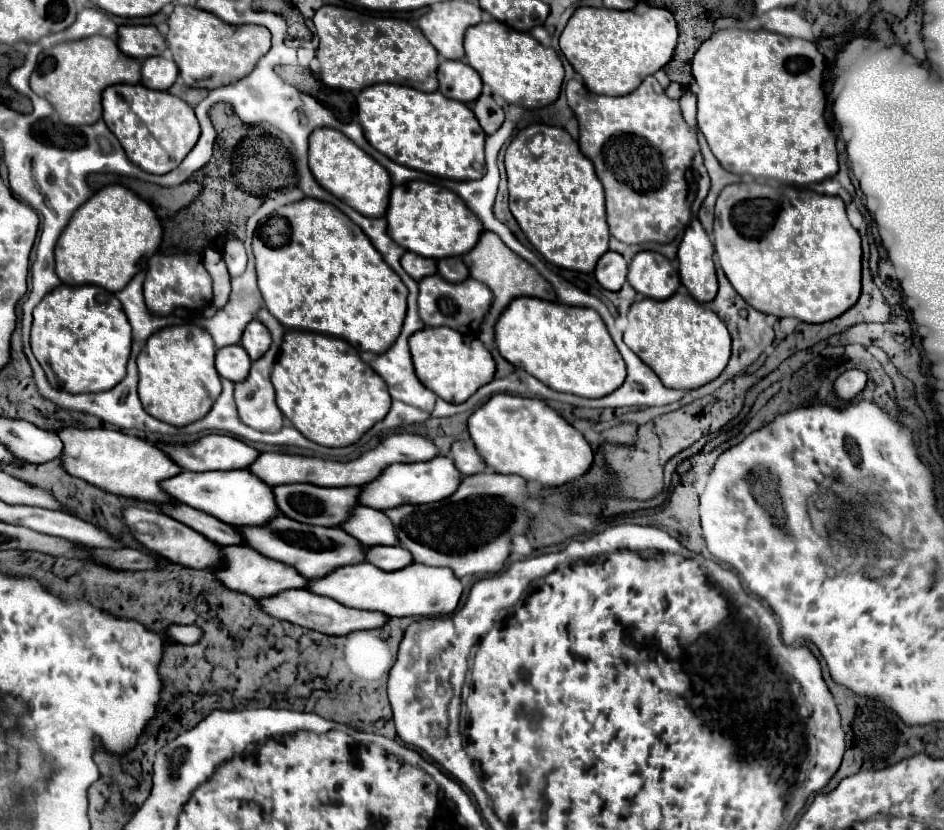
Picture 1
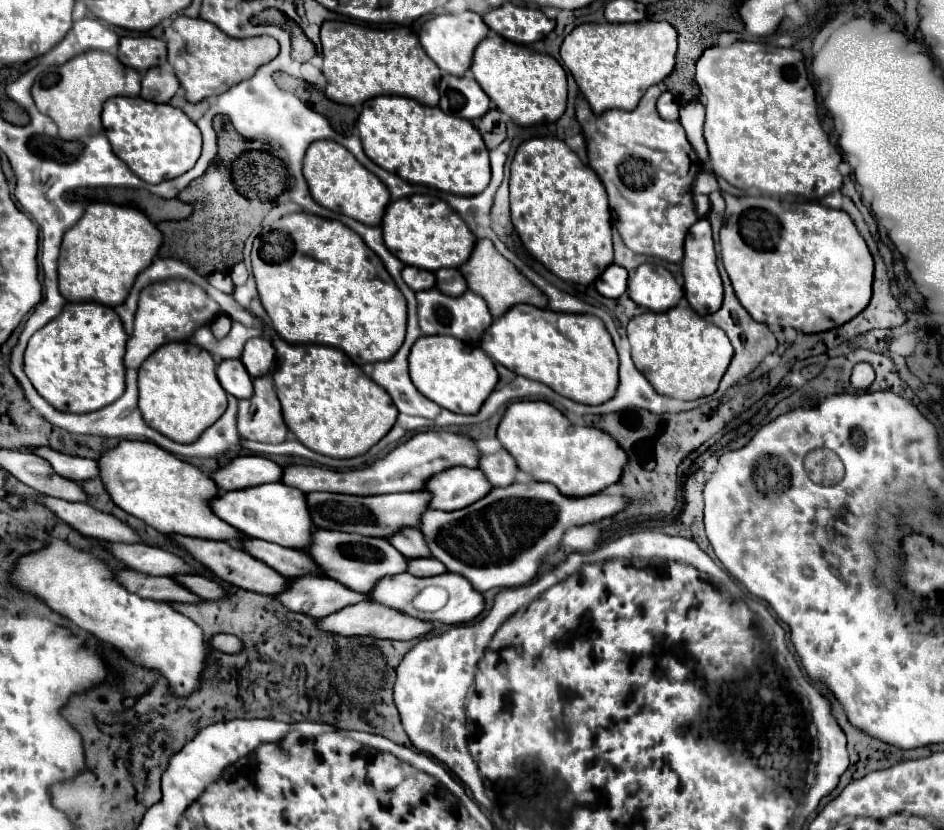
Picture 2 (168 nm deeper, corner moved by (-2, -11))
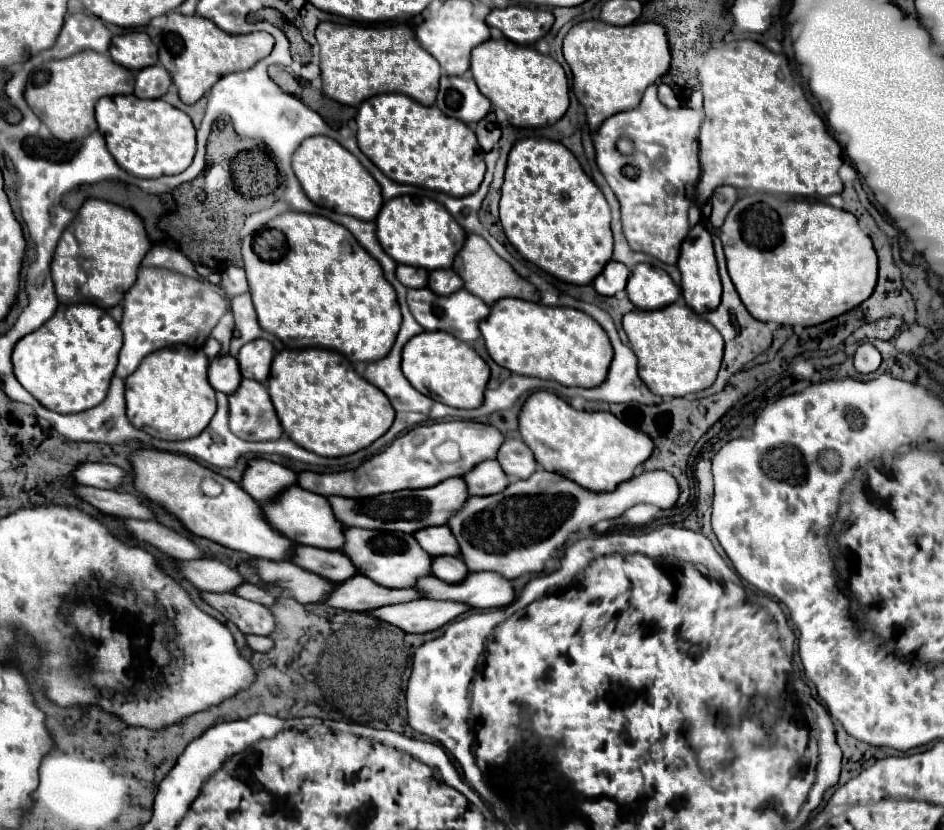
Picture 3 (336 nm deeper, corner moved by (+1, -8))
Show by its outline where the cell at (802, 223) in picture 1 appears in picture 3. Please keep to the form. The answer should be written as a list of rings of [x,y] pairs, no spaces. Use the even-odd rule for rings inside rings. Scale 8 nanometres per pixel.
[[[757,192],[743,196],[729,210],[723,226],[717,230],[723,242],[727,270],[749,314],[761,322],[777,322],[789,326],[815,326],[837,318],[861,302],[865,302],[877,282],[877,254],[871,238],[859,228],[851,212],[821,202],[787,200],[781,202],[773,194]]]

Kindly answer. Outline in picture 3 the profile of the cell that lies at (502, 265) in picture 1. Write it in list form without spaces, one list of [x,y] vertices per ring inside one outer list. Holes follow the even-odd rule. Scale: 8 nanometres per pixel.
[[[477,234],[467,236],[465,246],[455,256],[453,270],[463,278],[465,290],[479,296],[487,306],[493,306],[501,298],[521,298],[521,300],[529,300],[529,302],[539,302],[539,298],[541,298],[537,288],[531,282],[527,282],[525,278],[521,278],[511,268],[511,264],[505,262],[501,256],[497,256],[497,252],[493,252],[493,248],[489,248],[487,240]]]

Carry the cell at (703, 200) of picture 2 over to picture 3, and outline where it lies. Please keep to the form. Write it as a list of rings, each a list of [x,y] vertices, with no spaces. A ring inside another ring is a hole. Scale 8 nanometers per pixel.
[[[737,40],[737,42],[729,42],[723,48],[711,48],[705,54],[705,62],[703,68],[699,70],[699,80],[701,80],[701,90],[705,96],[705,122],[701,124],[701,134],[699,134],[699,144],[701,144],[701,152],[699,152],[699,160],[701,160],[701,176],[699,176],[699,184],[697,184],[697,202],[705,204],[713,190],[721,184],[729,184],[735,188],[755,188],[755,190],[763,190],[770,194],[786,194],[788,196],[802,197],[808,200],[821,200],[825,196],[831,194],[839,194],[843,190],[841,178],[837,174],[839,166],[843,164],[841,160],[841,146],[827,134],[823,120],[813,112],[811,104],[805,100],[803,96],[803,88],[799,86],[799,82],[793,78],[789,60],[785,54],[773,54],[771,50],[767,50],[763,44],[753,42],[753,40]]]

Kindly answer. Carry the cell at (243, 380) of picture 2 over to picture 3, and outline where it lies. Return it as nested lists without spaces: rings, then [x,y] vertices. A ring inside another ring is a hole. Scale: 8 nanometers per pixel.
[[[225,354],[225,356],[217,356],[211,360],[211,366],[209,366],[209,382],[215,390],[223,392],[223,394],[233,394],[237,392],[237,388],[241,386],[241,370],[239,370],[239,364],[233,356]]]

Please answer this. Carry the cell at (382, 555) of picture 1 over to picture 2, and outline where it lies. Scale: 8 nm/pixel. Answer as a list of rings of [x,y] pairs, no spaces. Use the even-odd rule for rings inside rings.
[[[432,557],[410,559],[408,573],[416,575],[416,577],[434,577],[434,575],[442,575],[442,573],[446,573],[446,567],[444,567],[438,559],[432,559]]]

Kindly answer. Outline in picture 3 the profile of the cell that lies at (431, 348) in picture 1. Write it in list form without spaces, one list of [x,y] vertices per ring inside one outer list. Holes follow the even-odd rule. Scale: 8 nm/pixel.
[[[421,332],[413,336],[403,348],[401,368],[413,388],[453,408],[479,408],[489,382],[489,366],[485,360],[469,344],[447,332]]]

